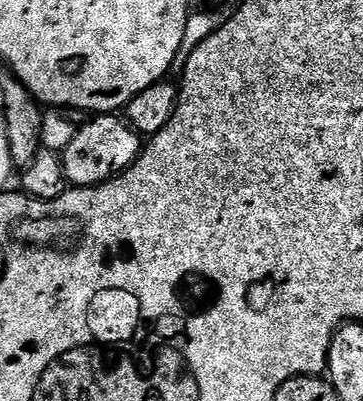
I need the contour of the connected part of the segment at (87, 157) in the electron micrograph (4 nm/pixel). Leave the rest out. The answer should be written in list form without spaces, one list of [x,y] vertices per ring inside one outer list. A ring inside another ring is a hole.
[[[60,110],[45,111],[42,144],[51,152],[62,154],[64,179],[69,185],[95,188],[125,172],[140,156],[142,137],[127,119],[116,114],[96,114],[85,119],[85,124],[76,125],[68,116],[71,115]]]

